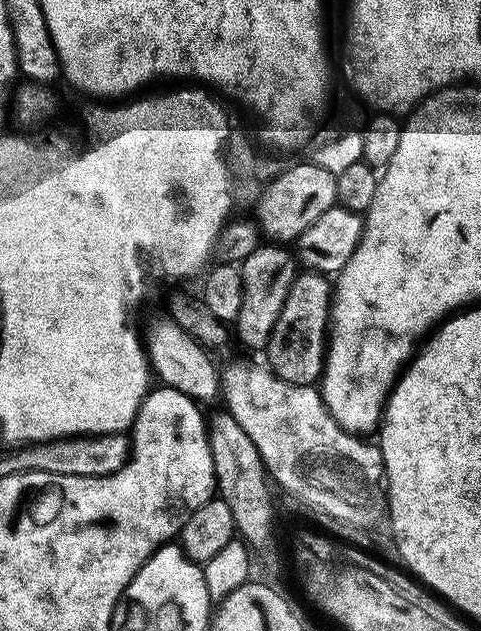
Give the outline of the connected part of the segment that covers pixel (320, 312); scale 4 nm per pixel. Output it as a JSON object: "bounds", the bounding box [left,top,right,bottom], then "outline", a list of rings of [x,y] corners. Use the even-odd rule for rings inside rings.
{"bounds":[263,272,331,386],"outline":[[[301,272],[296,275],[287,292],[287,300],[283,300],[283,312],[279,312],[279,320],[275,320],[275,328],[271,328],[269,343],[263,351],[264,361],[275,376],[287,380],[287,384],[300,386],[314,385],[320,379],[325,366],[327,349],[327,329],[331,309],[331,282],[324,274],[316,272]]]}

